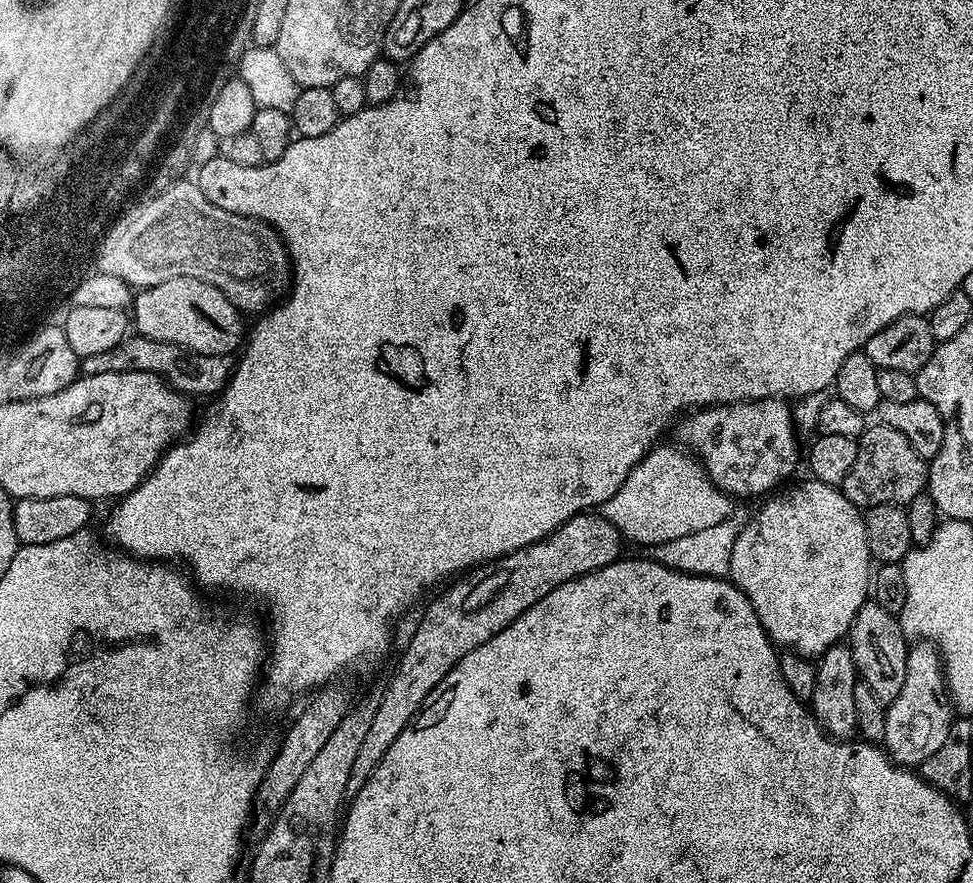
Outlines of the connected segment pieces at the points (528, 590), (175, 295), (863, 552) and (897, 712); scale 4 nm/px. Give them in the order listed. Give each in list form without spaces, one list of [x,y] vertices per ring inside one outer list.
[[[592,510],[581,512],[558,526],[558,530],[554,530],[546,538],[495,561],[496,580],[500,585],[496,588],[495,578],[488,576],[477,586],[476,592],[480,596],[492,596],[496,592],[496,596],[490,597],[481,608],[475,608],[476,596],[468,584],[460,584],[457,588],[450,589],[445,596],[438,597],[425,610],[408,649],[401,654],[400,665],[397,666],[388,689],[379,693],[380,701],[378,710],[374,710],[374,722],[370,722],[366,738],[362,738],[358,758],[354,758],[350,782],[346,782],[348,793],[354,794],[370,778],[376,764],[382,762],[394,738],[398,738],[400,731],[412,721],[430,690],[434,690],[434,686],[442,682],[444,675],[462,657],[510,626],[514,618],[518,618],[531,604],[550,594],[550,590],[562,586],[562,582],[570,582],[621,559],[620,543],[620,531],[604,515]]]
[[[170,278],[153,288],[141,288],[130,305],[130,320],[139,335],[198,356],[235,353],[246,332],[240,316],[241,309],[228,301],[225,292],[198,278]]]
[[[811,478],[805,480],[805,484],[796,484],[793,488],[785,487],[780,490],[785,490],[785,492],[777,491],[775,495],[768,498],[773,498],[773,500],[766,501],[757,510],[756,517],[749,524],[745,523],[741,527],[738,538],[734,542],[734,554],[730,558],[730,579],[737,588],[741,588],[744,591],[746,598],[750,598],[750,606],[754,606],[754,610],[773,644],[784,650],[799,652],[801,656],[819,658],[827,648],[841,643],[852,631],[852,619],[856,617],[858,610],[862,607],[870,592],[870,568],[868,572],[870,553],[866,542],[866,526],[864,525],[861,509],[850,503],[839,487],[823,484],[821,480]]]
[[[916,642],[908,649],[906,680],[902,690],[886,708],[886,730],[882,741],[889,756],[901,766],[919,766],[939,750],[950,734],[954,708],[946,692],[946,669],[939,648],[931,642]]]

